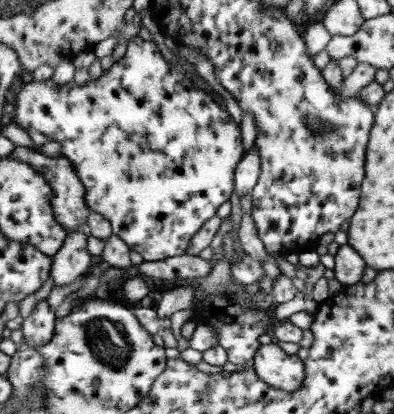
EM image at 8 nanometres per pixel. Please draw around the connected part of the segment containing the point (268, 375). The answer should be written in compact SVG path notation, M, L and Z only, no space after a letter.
M275 342L262 344L251 364L256 375L275 389L298 391L307 377L305 361L298 355L289 355Z

